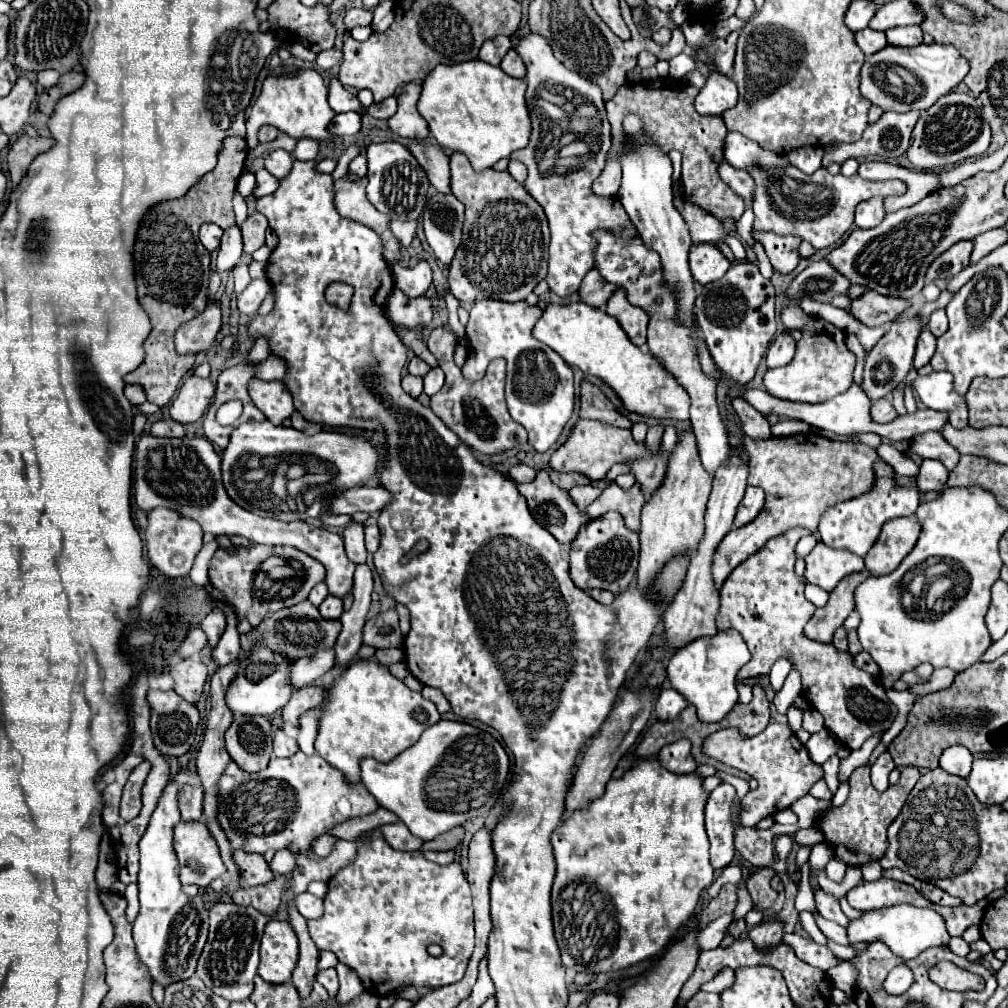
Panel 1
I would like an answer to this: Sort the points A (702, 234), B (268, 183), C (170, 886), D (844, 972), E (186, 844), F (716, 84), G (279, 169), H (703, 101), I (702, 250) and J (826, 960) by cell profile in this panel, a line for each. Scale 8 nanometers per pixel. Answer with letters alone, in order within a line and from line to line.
A
B
C
D
E
F H
G
I
J

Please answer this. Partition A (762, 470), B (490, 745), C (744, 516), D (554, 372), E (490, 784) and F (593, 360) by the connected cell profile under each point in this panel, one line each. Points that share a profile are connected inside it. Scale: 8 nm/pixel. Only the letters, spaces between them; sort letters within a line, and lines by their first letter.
A
B E
C
D
F

